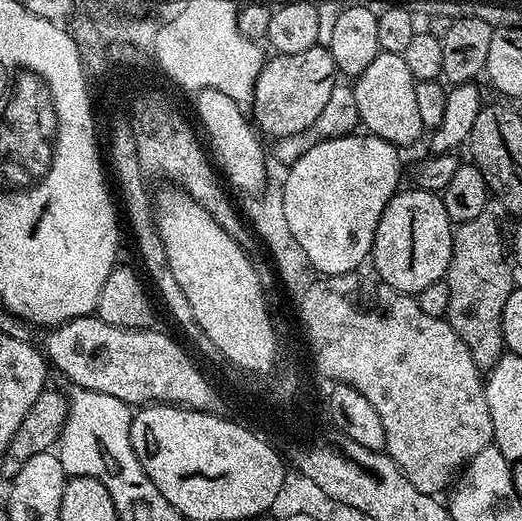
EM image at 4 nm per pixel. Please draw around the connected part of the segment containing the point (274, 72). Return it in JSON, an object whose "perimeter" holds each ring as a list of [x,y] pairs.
{"perimeter":[[[315,46],[308,50],[300,50],[300,54],[274,54],[271,57],[271,60],[269,57],[263,63],[258,82],[254,85],[254,100],[262,111],[262,120],[272,131],[278,132],[279,137],[305,132],[316,122],[316,118],[322,116],[324,106],[328,106],[328,102],[336,96],[336,83],[334,84],[336,69],[330,49]]]}

